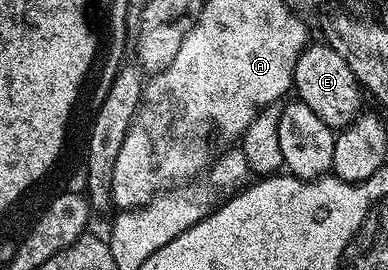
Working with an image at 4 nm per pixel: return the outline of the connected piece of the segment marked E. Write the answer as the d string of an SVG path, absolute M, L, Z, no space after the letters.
M310 43L302 50L300 59L296 59L292 89L297 100L307 104L335 131L341 131L351 125L363 108L364 93L354 78L352 67L348 67L348 63L344 63L344 58L336 55L336 51L332 51L332 47L325 43Z

